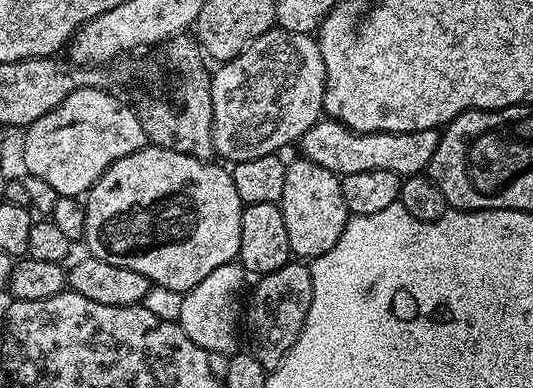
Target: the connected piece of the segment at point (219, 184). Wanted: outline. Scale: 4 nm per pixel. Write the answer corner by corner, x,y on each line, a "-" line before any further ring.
150,144
129,156
121,156
85,195
85,228
81,242
87,245
86,253
105,260
105,264
141,272
152,286
169,288
182,295
197,288
197,284
201,284
209,272
221,268
221,264
236,261
241,248
241,216
245,203
237,196
230,169
213,163

